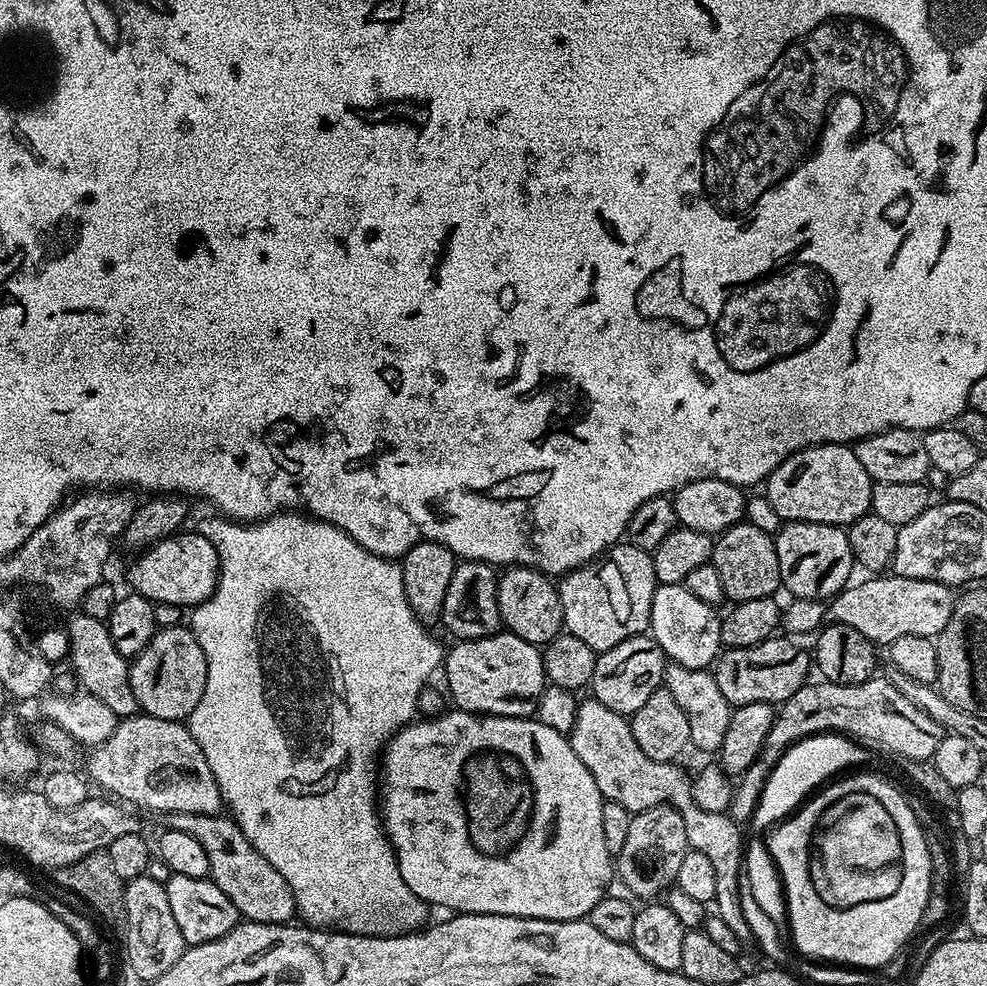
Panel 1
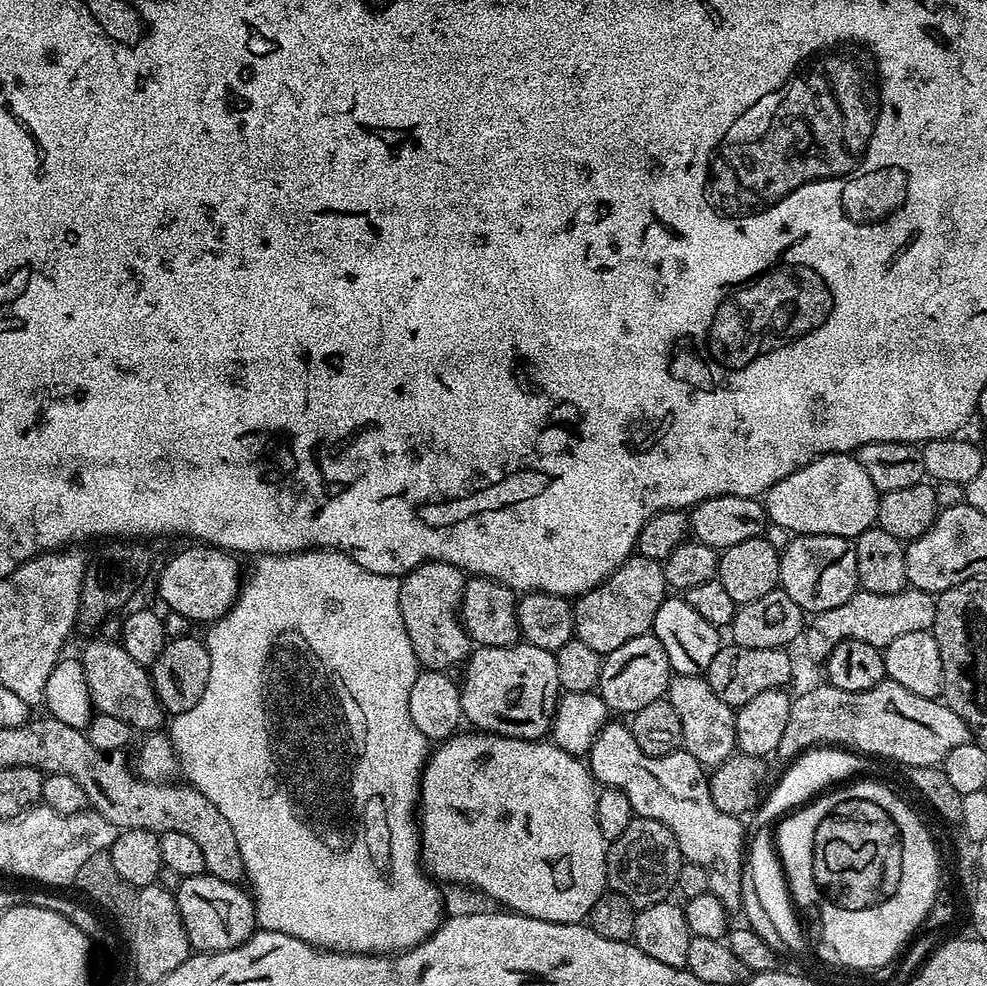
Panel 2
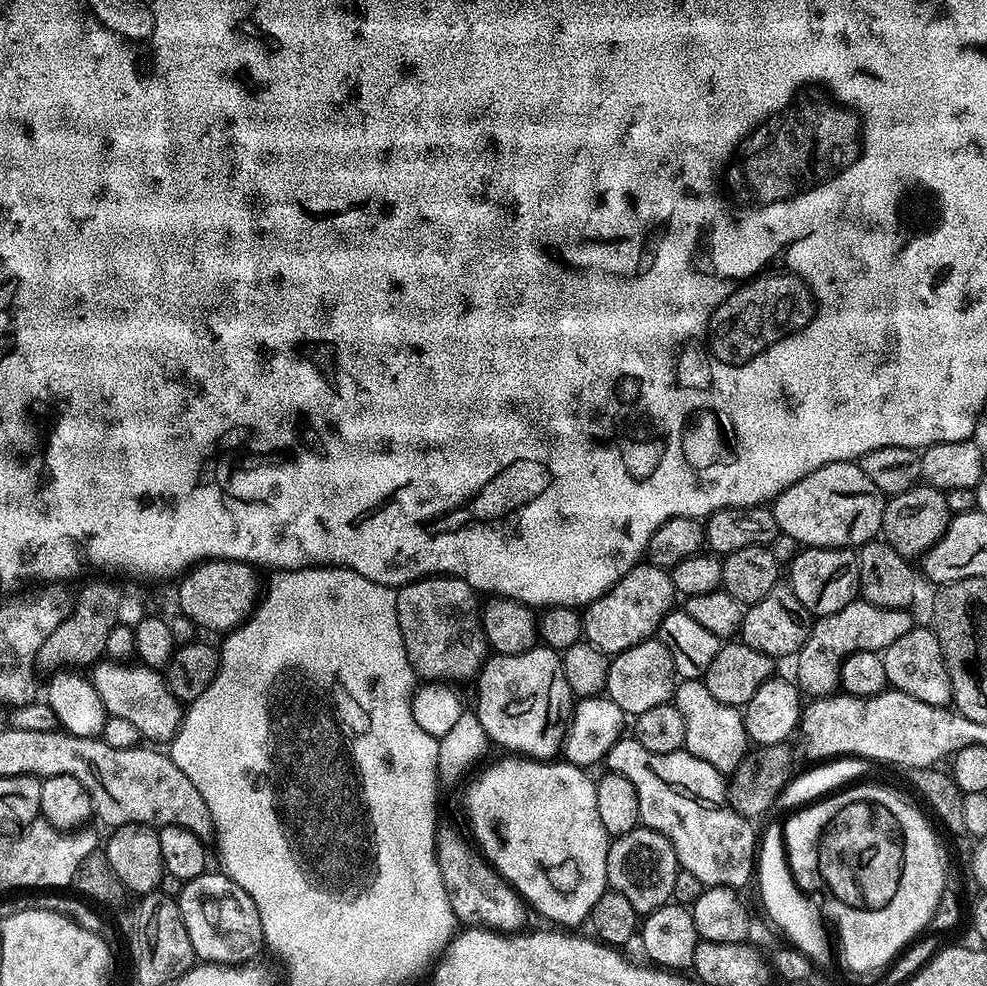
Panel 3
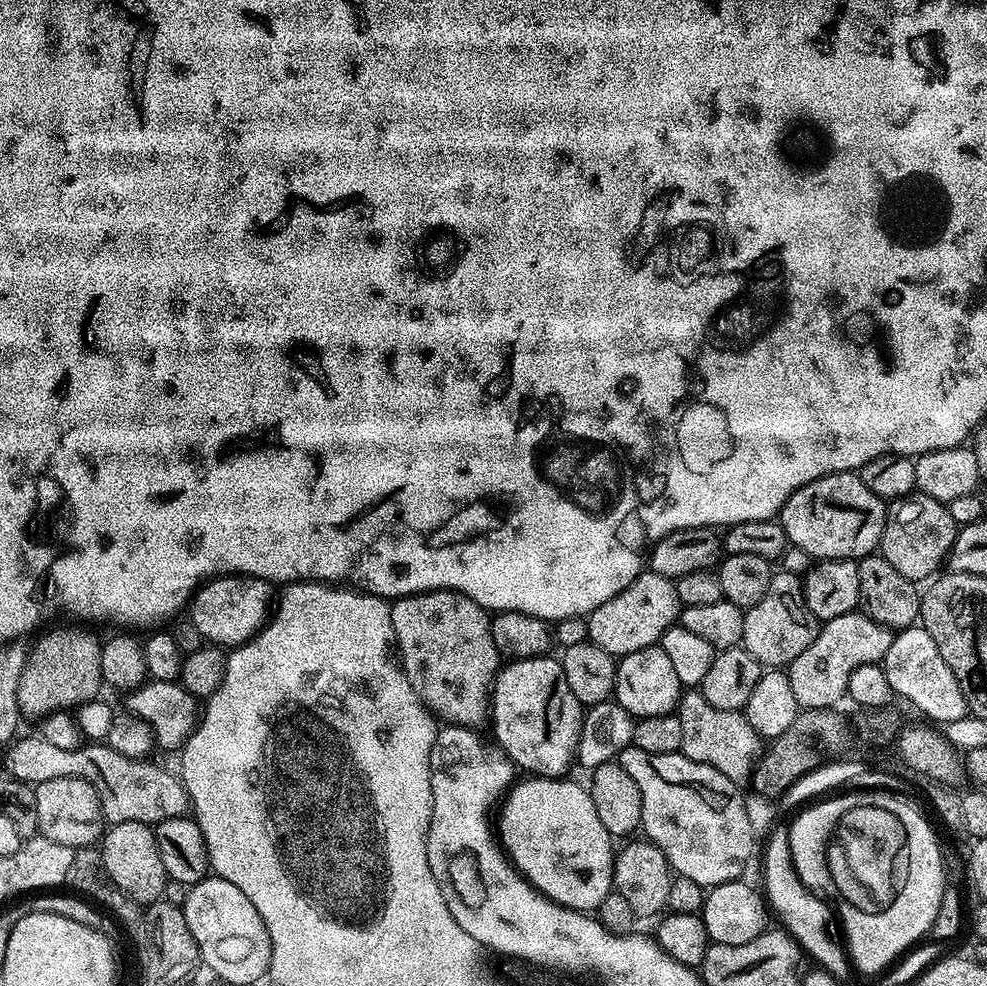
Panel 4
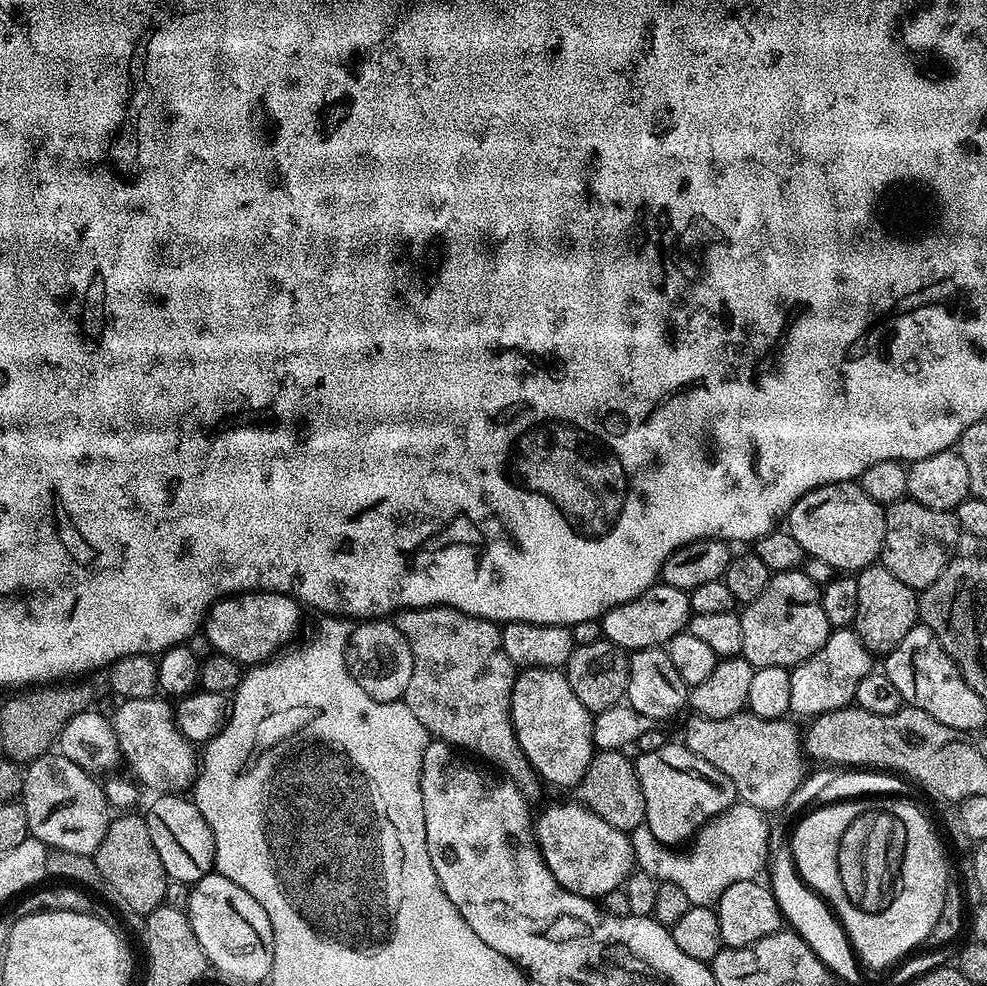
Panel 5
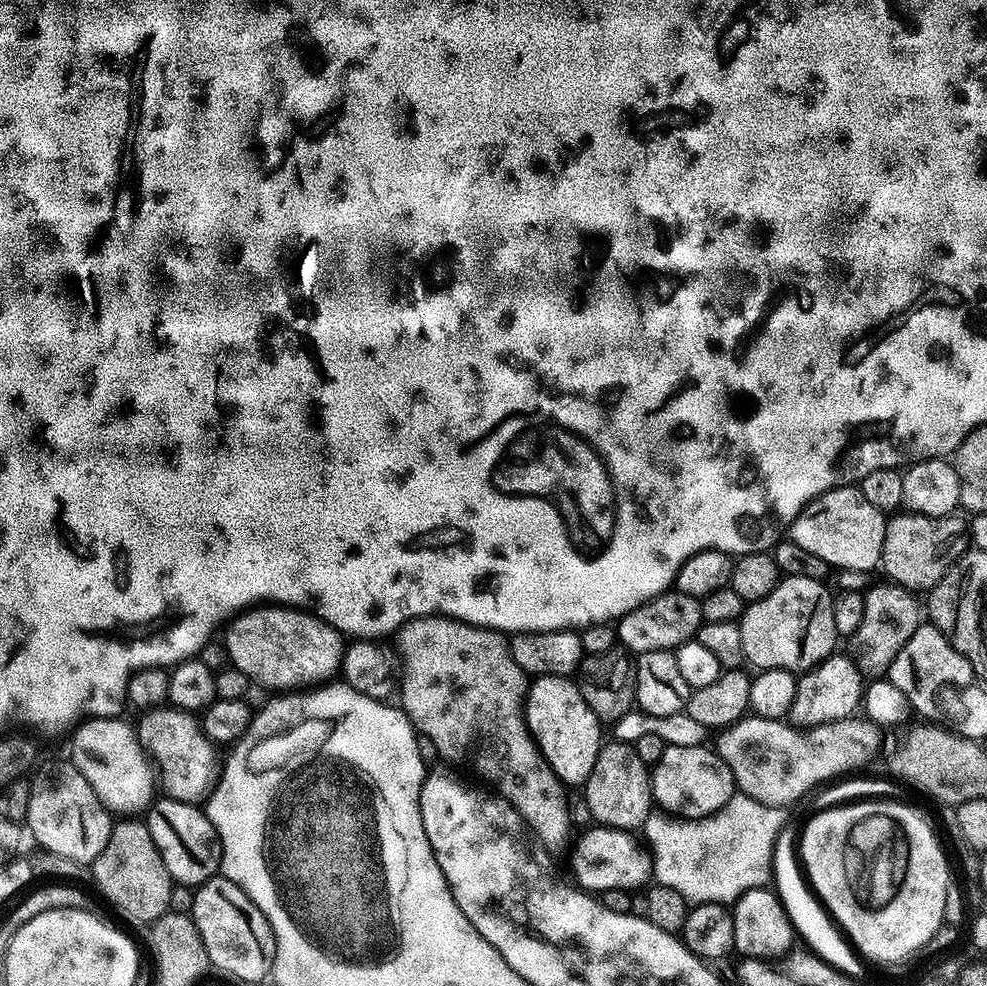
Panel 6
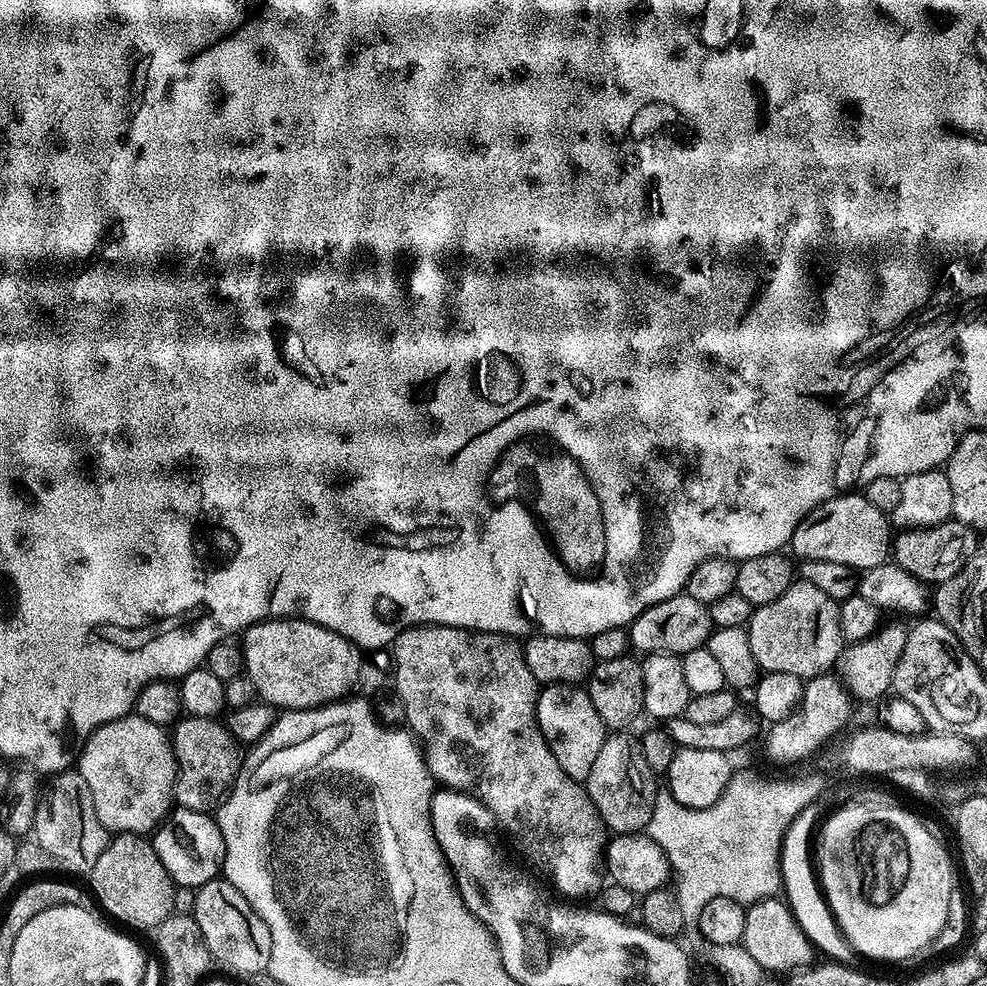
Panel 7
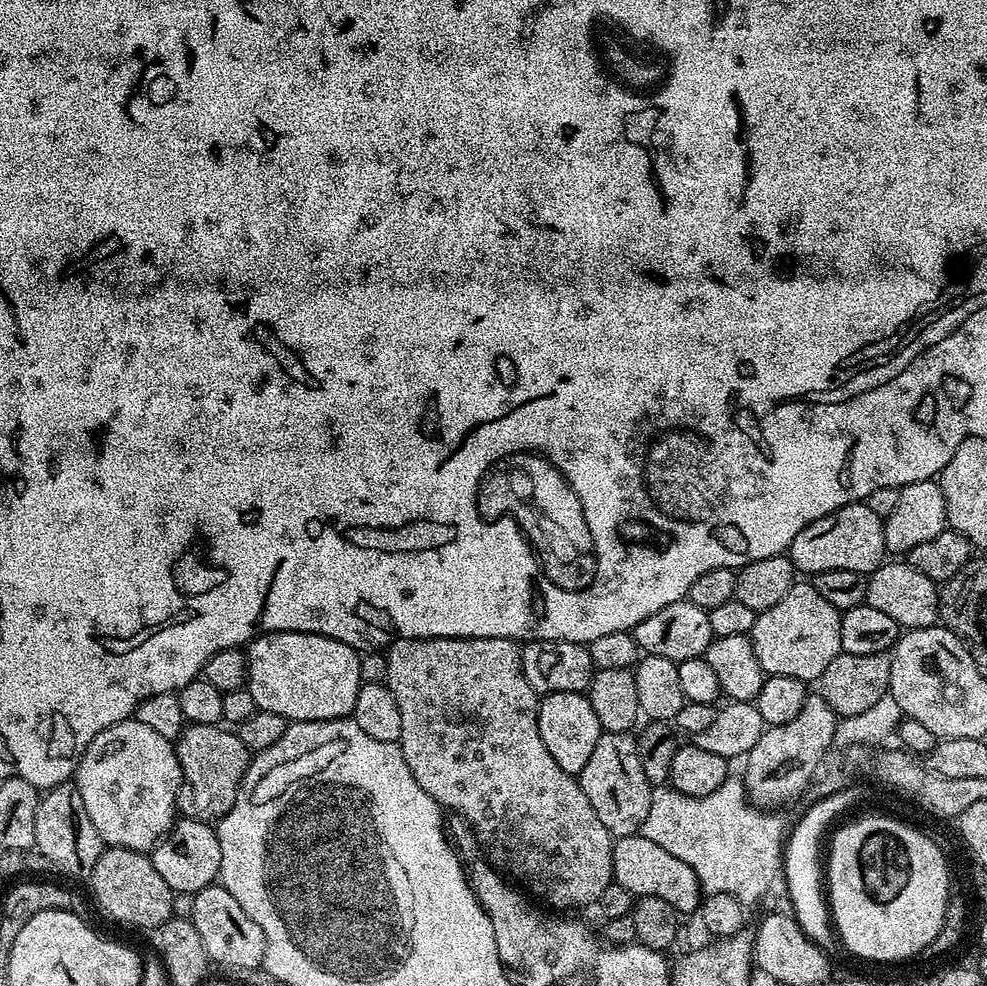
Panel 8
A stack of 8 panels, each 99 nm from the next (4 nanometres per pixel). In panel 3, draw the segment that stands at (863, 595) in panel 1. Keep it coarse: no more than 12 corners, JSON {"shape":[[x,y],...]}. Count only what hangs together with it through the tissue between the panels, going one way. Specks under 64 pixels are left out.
{"shape":[[857,598],[809,627],[794,657],[808,698],[833,695],[855,652],[913,628],[903,608]]}

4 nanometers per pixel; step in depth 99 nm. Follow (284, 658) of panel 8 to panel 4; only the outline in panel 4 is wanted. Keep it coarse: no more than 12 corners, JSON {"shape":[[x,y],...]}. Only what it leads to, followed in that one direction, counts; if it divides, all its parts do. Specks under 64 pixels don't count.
{"shape":[[253,576],[201,583],[190,622],[231,650],[270,619],[273,585]]}

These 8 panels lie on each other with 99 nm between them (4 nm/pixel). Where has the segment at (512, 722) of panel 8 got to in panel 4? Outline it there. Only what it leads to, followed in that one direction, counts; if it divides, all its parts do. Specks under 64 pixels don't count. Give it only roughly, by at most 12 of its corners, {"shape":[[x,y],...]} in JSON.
{"shape":[[460,592],[391,601],[402,671],[437,721],[479,729],[502,667]]}

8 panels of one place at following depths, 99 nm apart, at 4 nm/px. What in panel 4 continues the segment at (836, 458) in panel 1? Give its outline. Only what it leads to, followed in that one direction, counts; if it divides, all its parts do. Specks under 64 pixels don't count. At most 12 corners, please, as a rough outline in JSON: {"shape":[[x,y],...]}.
{"shape":[[856,472],[802,486],[778,523],[817,561],[879,549],[887,513]]}

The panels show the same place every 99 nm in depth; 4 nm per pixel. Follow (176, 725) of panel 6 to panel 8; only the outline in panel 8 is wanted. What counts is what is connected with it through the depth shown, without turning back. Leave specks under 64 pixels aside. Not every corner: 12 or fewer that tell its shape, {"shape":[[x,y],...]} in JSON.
{"shape":[[188,724],[179,815],[220,821],[250,763],[239,734]]}

